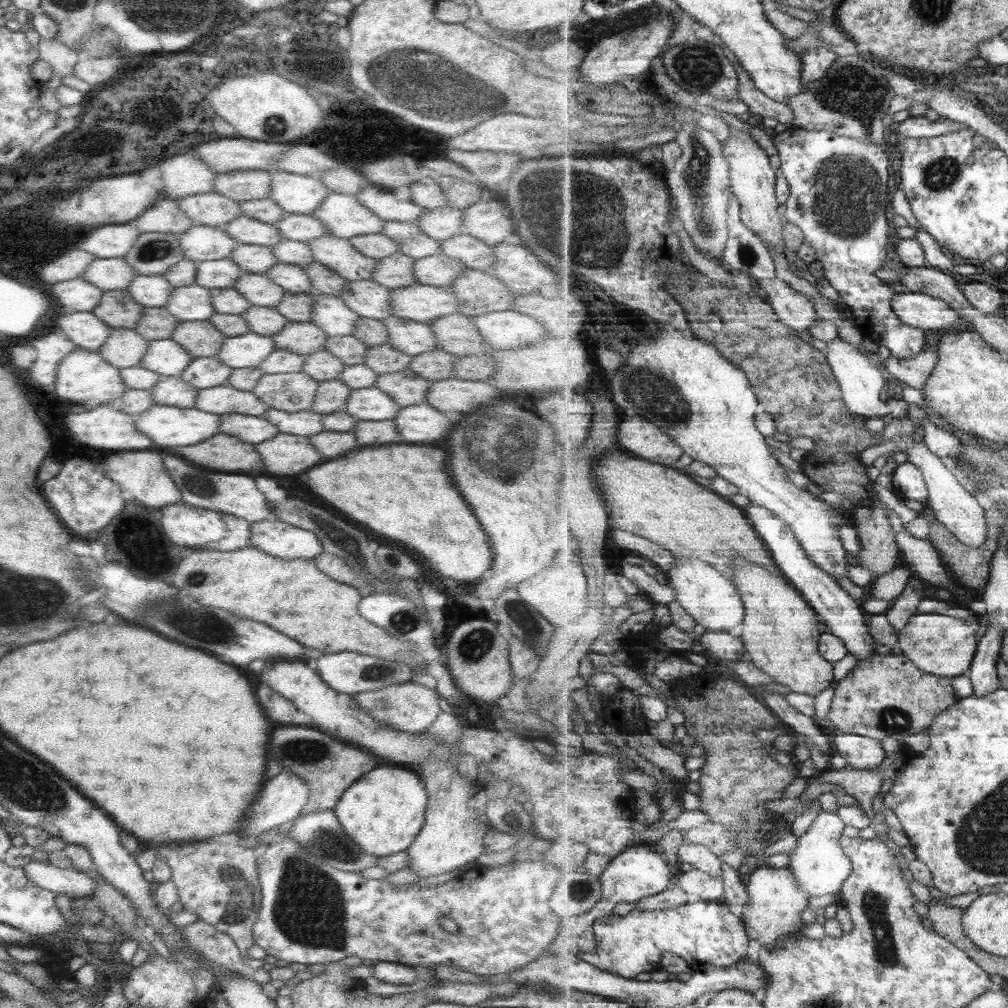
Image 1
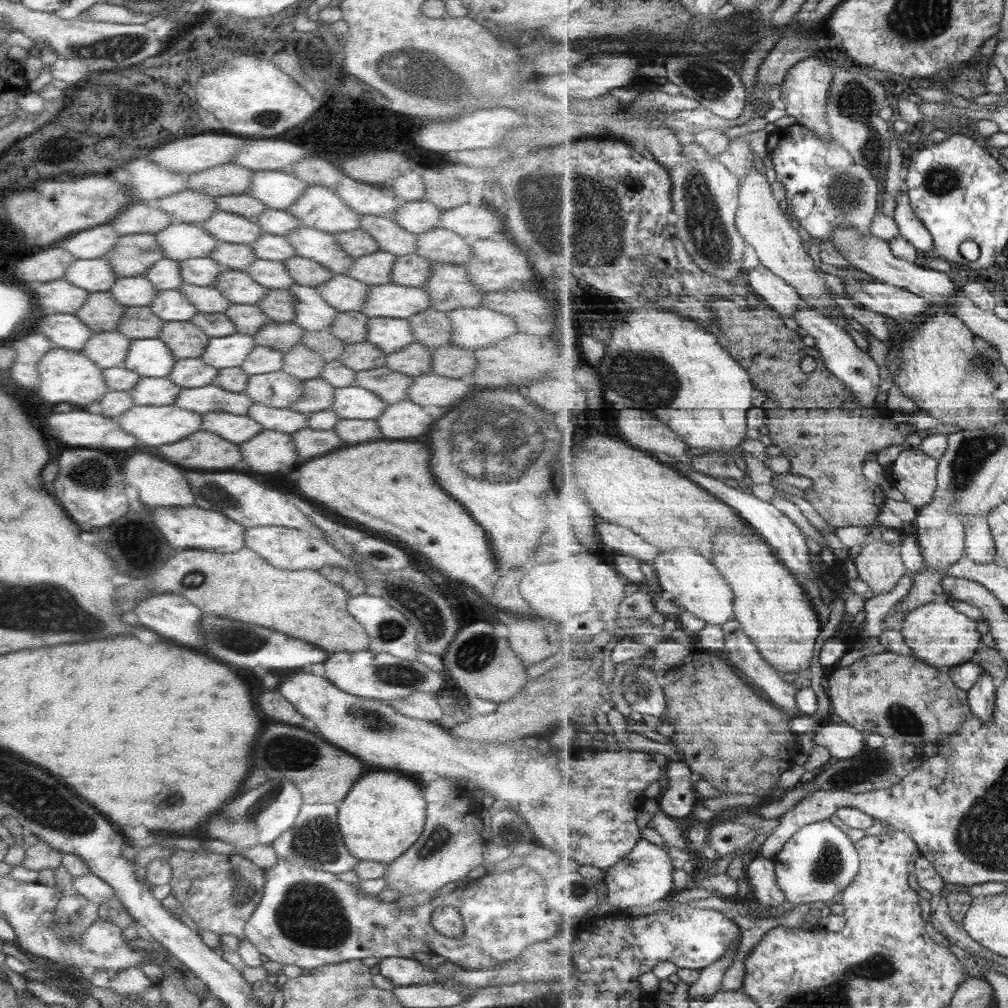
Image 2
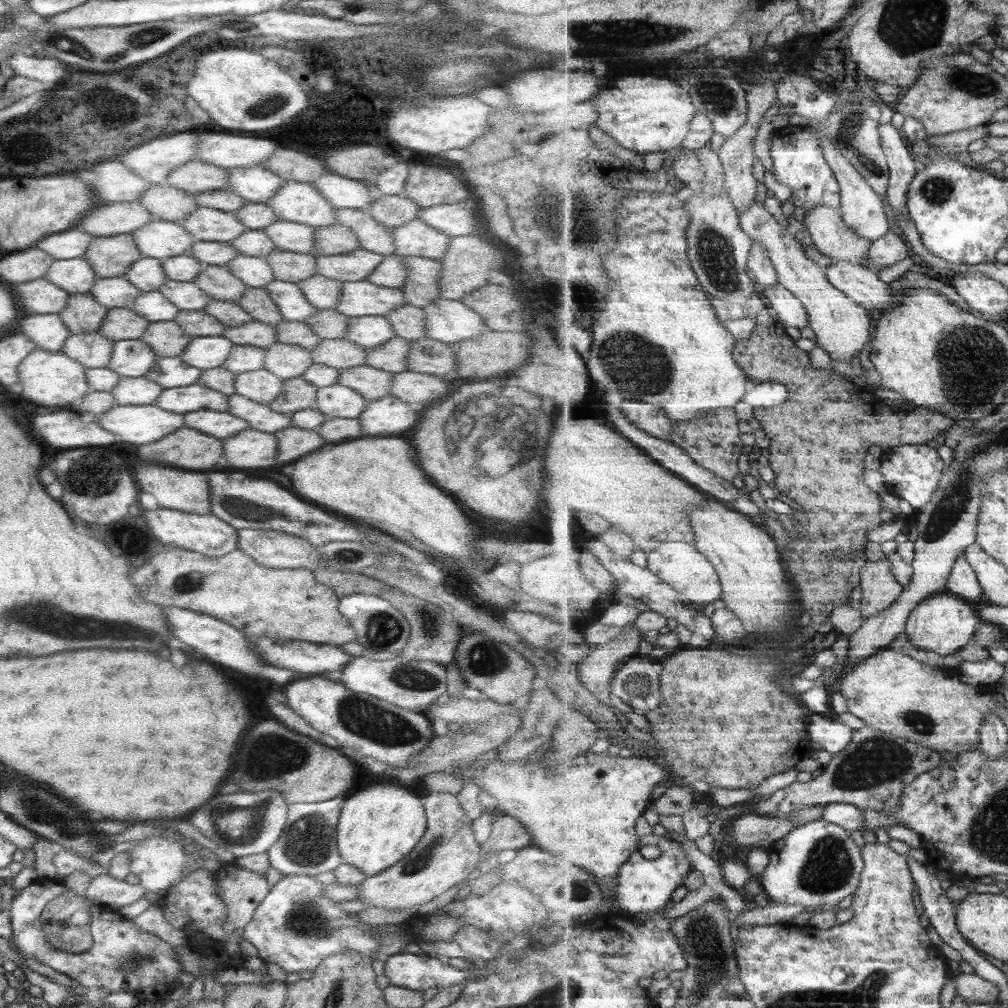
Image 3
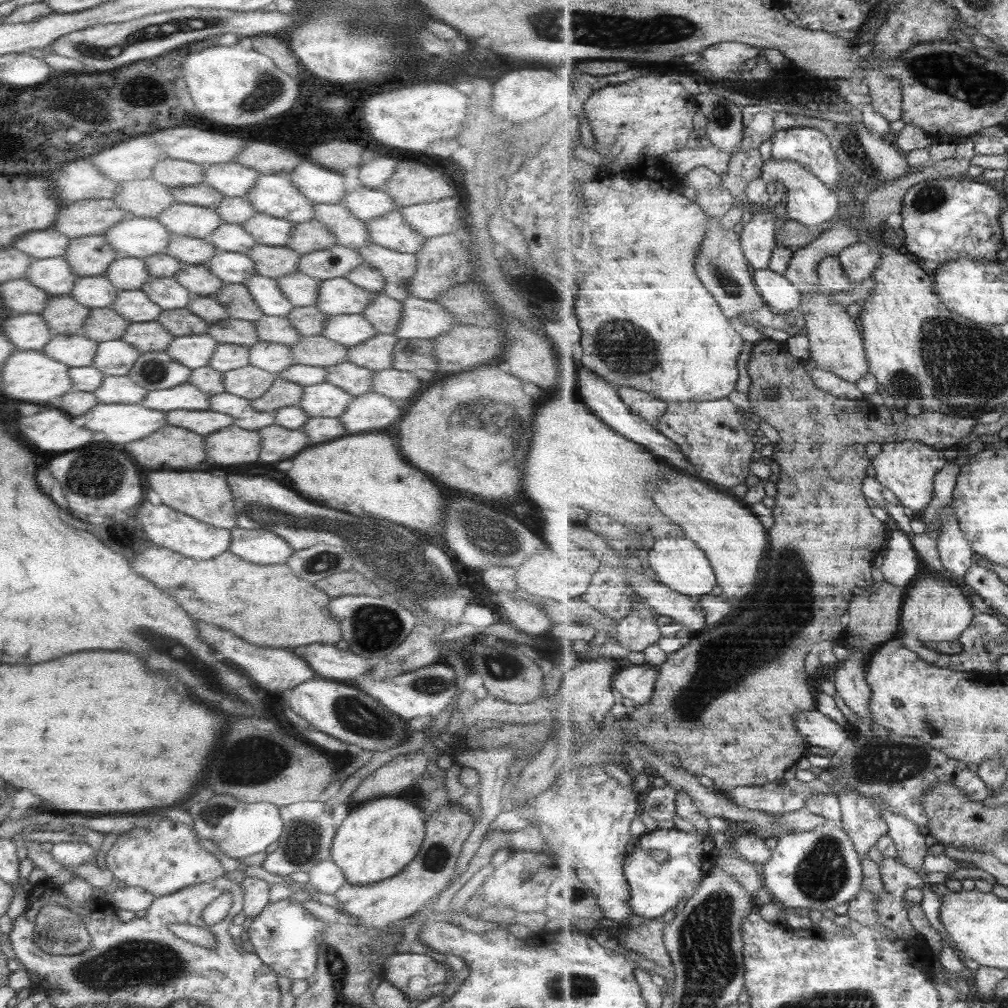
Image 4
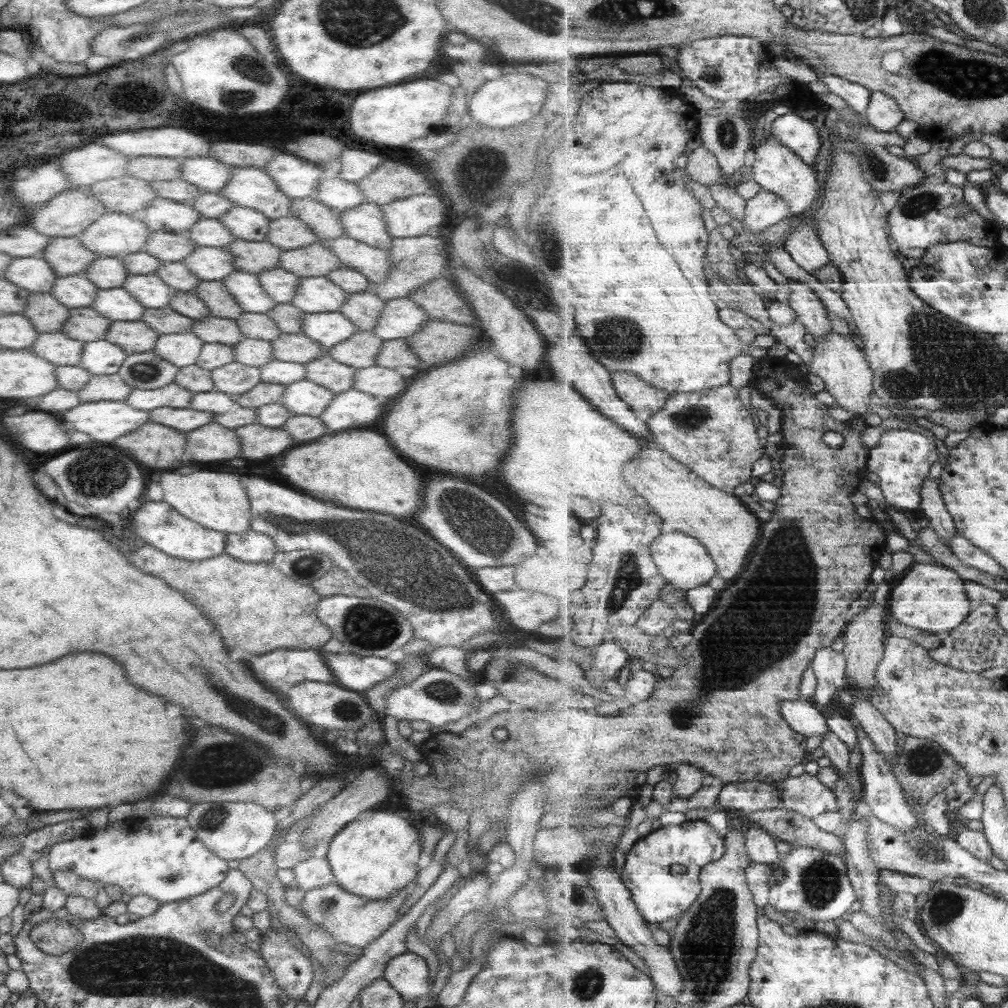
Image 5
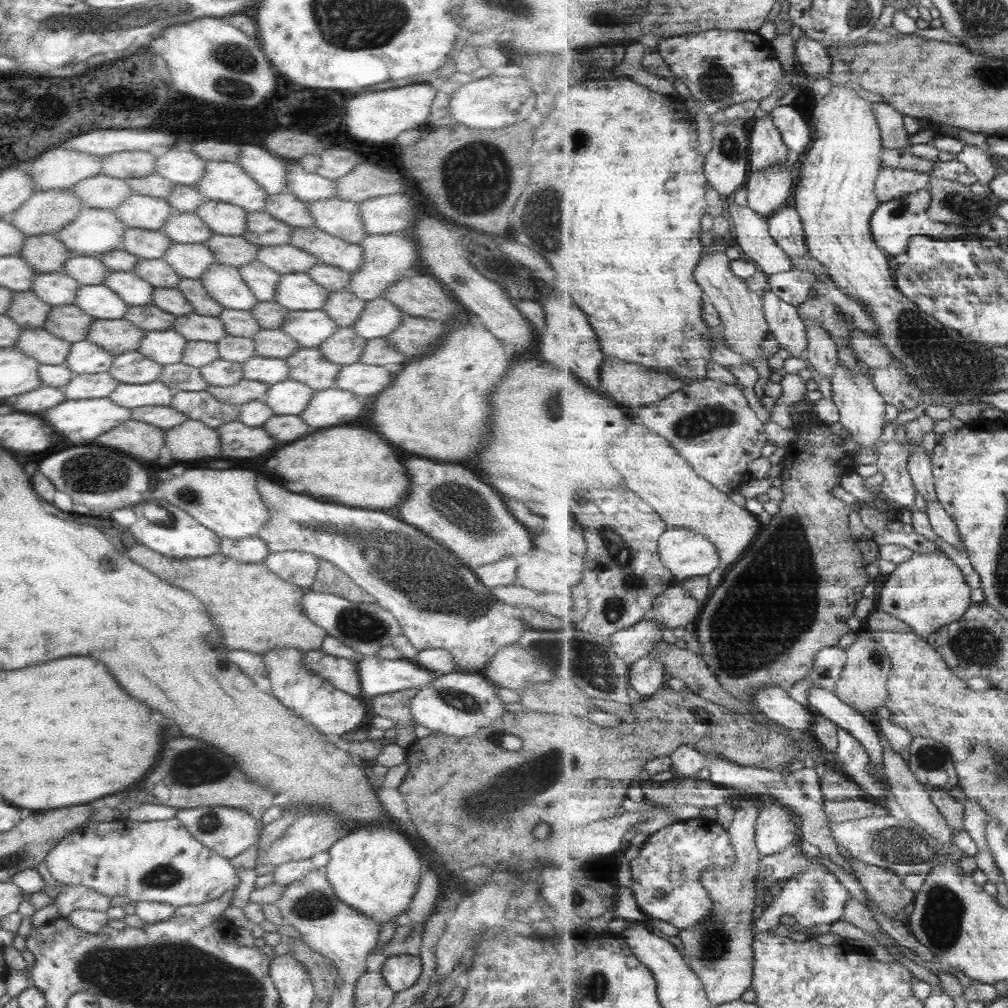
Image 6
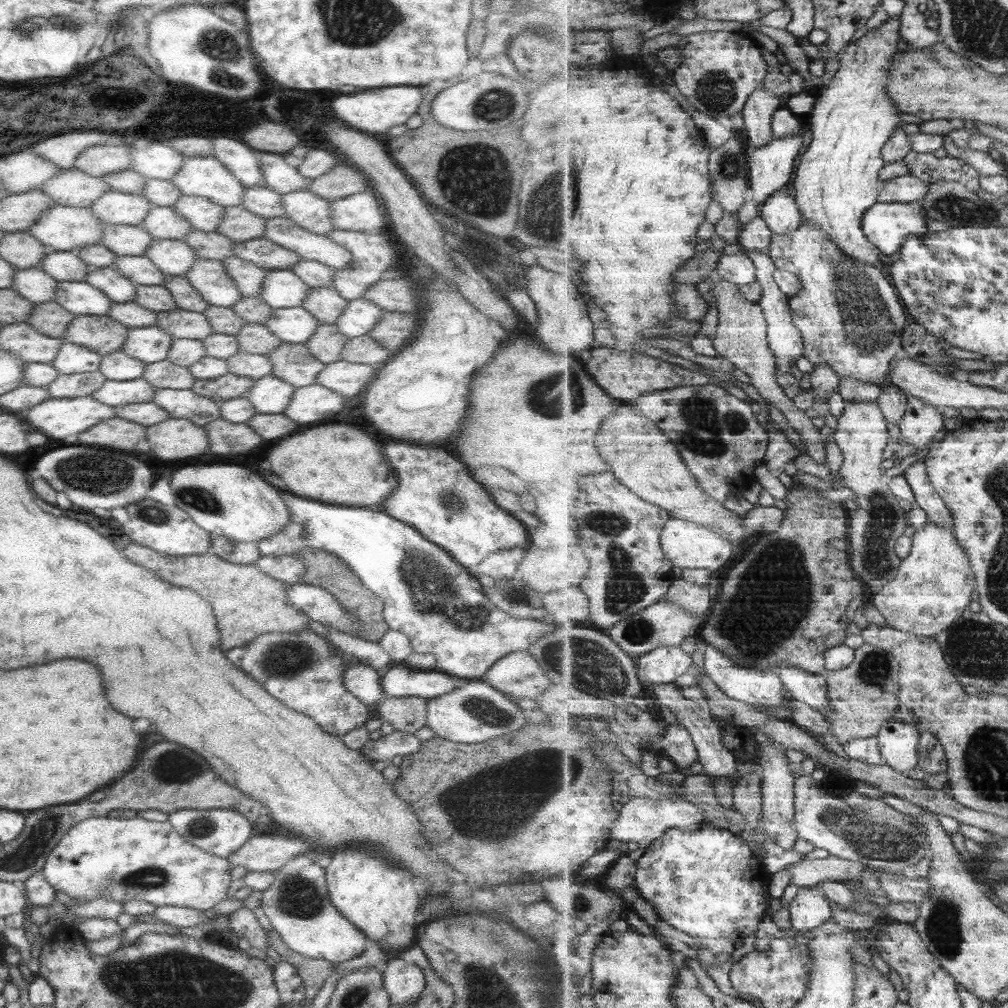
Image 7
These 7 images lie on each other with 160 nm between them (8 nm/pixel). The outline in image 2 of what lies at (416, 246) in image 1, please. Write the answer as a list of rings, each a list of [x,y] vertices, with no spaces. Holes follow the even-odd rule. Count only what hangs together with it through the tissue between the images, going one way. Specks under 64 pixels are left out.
[[[361,216],[357,227],[377,244],[380,252],[387,252],[393,257],[401,257],[415,252],[415,236],[397,226],[395,220],[389,217]]]

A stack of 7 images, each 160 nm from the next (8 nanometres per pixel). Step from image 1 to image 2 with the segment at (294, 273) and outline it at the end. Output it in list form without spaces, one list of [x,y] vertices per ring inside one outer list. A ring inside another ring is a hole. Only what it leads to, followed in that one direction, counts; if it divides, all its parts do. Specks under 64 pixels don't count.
[[[257,259],[242,271],[265,290],[289,290],[294,283],[282,263]]]

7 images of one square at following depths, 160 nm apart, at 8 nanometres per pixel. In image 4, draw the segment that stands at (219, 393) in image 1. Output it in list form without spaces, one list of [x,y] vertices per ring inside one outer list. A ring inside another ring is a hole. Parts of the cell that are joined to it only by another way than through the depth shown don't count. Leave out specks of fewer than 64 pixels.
[[[186,382],[159,390],[150,390],[139,402],[145,408],[168,410],[207,410],[208,396]]]

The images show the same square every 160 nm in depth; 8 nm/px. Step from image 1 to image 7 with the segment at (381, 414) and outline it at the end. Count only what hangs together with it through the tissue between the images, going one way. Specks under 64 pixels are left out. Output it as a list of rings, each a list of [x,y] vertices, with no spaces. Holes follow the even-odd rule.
[[[271,375],[257,380],[244,392],[244,397],[259,414],[281,414],[289,402],[294,387]]]

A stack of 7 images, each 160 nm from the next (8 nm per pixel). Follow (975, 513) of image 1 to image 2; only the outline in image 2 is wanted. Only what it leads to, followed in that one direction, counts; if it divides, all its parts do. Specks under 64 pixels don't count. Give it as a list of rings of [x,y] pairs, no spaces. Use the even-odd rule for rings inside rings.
[[[987,516],[966,518],[966,552],[977,564],[991,564],[998,558],[998,550]]]

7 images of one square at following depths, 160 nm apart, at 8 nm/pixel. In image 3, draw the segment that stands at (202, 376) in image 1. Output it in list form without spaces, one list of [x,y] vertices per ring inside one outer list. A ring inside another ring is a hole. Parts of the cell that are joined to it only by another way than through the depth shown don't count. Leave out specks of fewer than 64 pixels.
[[[178,356],[155,357],[154,362],[142,377],[163,389],[189,386],[197,383],[201,375],[201,371],[186,366]]]

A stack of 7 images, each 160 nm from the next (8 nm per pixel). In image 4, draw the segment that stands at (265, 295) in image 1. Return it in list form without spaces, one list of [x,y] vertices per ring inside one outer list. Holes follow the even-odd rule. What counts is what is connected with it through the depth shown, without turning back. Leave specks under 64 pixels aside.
[[[183,265],[174,274],[175,282],[181,284],[191,296],[212,297],[223,288],[216,276],[213,276],[204,265]]]

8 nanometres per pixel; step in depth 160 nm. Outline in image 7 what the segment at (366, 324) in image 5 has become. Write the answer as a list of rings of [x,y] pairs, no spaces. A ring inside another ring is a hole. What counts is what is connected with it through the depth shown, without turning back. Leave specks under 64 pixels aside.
[[[329,286],[308,288],[307,296],[303,298],[300,307],[318,320],[318,324],[334,324],[343,308],[345,301],[335,289]]]

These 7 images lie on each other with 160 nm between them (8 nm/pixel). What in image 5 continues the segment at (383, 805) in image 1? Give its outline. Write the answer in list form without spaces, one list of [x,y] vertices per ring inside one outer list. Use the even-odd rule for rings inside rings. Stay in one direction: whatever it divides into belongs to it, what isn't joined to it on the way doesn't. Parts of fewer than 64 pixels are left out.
[[[374,810],[371,817],[351,821],[329,842],[326,861],[333,880],[339,888],[363,900],[385,900],[411,886],[418,873],[415,863],[421,850],[417,832],[409,815],[399,816],[393,810]]]

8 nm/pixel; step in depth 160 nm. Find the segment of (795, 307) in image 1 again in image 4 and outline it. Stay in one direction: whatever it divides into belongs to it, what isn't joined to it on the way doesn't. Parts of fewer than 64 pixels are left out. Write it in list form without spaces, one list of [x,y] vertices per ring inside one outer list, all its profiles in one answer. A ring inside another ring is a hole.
[[[768,208],[768,212],[756,212],[754,217],[741,229],[741,247],[749,262],[755,270],[769,269],[769,262],[771,256],[777,246],[777,234],[775,227],[777,227],[778,215],[782,215],[779,208]]]

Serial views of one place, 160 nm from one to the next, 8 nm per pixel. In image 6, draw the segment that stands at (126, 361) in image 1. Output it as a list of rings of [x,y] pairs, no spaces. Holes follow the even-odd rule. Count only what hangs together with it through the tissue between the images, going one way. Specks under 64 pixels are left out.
[[[42,328],[21,329],[13,347],[38,364],[63,365],[70,344],[51,336]]]

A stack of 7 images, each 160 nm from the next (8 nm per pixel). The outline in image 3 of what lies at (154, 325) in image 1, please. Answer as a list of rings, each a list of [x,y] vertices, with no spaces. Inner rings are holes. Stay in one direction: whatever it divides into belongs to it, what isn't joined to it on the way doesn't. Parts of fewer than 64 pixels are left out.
[[[128,307],[112,308],[108,309],[95,331],[113,342],[135,340],[145,330],[147,323],[149,322],[137,316]]]

